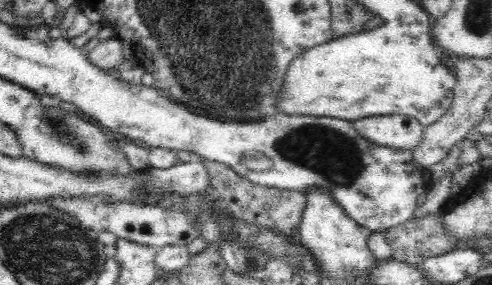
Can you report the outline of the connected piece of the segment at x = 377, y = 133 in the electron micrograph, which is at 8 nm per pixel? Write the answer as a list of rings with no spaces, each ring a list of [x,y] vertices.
[[[369,116],[352,122],[359,136],[372,144],[412,151],[421,144],[424,127],[409,116]]]

